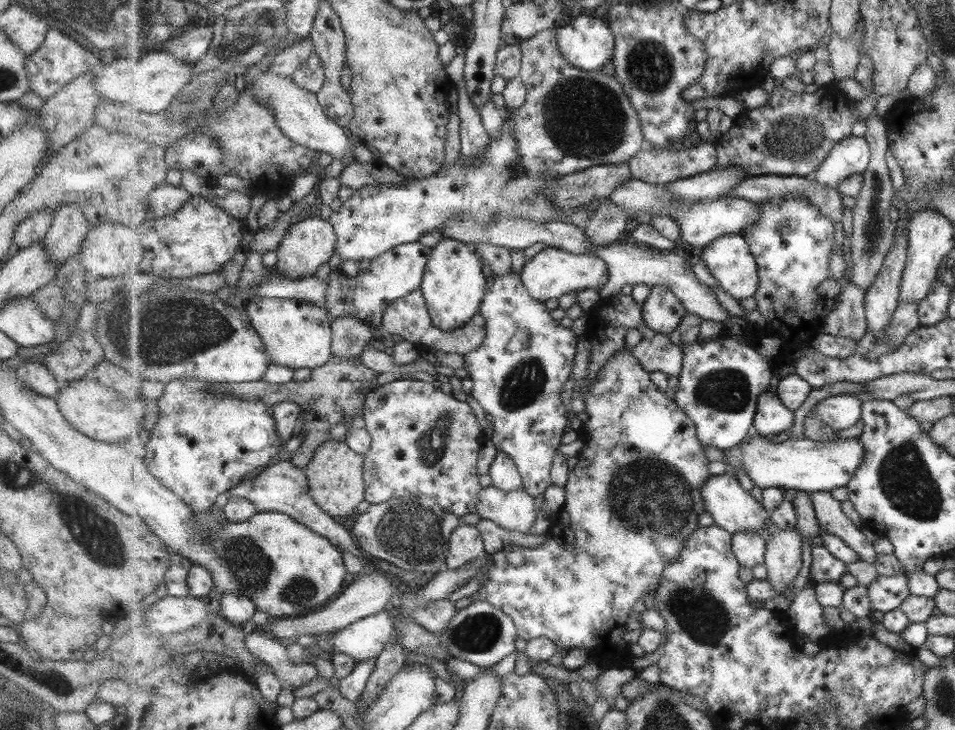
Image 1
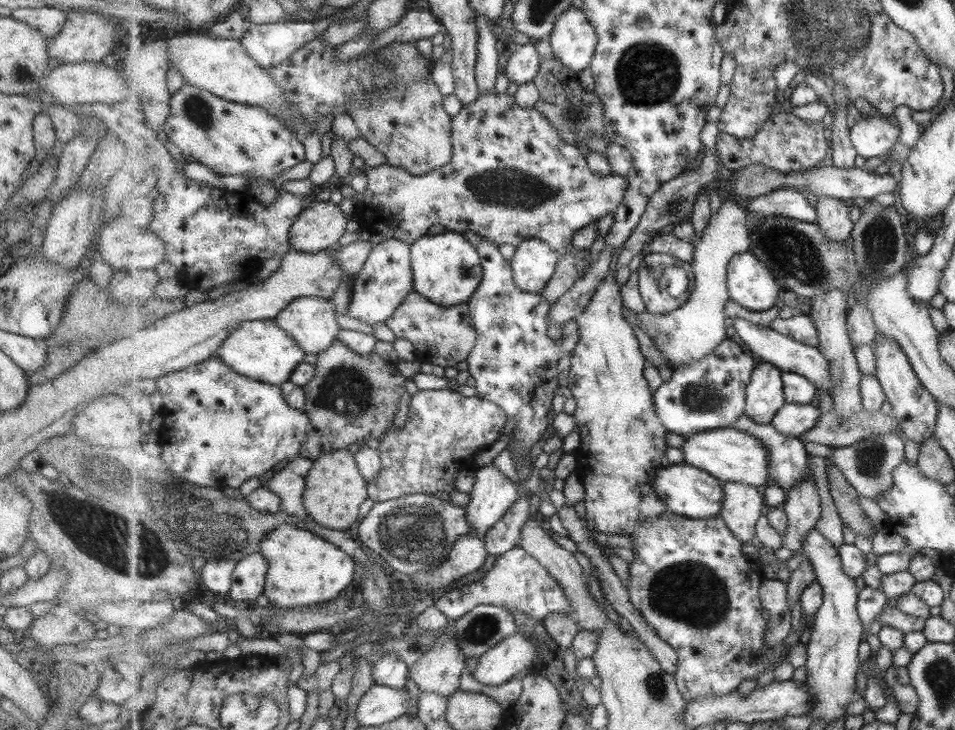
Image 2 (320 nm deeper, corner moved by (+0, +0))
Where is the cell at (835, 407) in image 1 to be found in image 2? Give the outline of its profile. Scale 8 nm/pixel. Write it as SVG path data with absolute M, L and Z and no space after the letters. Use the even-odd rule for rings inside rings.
M785 403L773 417L772 423L781 434L800 437L817 424L821 410L809 404Z

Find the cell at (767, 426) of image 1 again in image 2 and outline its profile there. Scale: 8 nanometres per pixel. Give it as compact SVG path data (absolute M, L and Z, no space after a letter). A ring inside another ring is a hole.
M770 362L758 363L748 384L748 403L744 414L755 422L769 424L786 403L782 370Z

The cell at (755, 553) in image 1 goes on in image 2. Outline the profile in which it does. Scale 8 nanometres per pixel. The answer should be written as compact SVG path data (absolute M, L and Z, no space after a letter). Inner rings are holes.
M723 481L722 485L724 503L720 516L743 544L751 544L757 538L759 518L766 512L763 488L733 481Z

